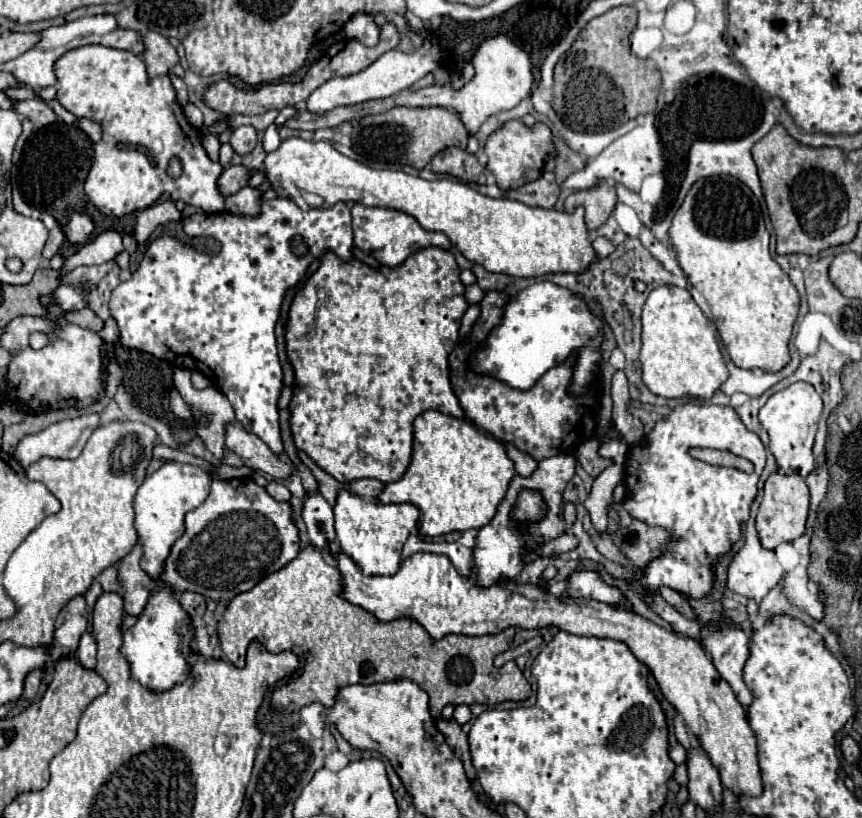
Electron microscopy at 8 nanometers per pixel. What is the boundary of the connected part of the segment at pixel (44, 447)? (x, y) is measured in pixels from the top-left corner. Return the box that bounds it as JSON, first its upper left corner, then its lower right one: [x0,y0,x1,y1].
[15,414,99,468]

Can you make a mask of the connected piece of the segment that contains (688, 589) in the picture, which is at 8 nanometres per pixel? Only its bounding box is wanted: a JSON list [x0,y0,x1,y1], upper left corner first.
[623,402,765,598]

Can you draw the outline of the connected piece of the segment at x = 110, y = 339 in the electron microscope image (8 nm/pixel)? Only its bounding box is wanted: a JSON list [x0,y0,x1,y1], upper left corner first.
[97,318,119,344]

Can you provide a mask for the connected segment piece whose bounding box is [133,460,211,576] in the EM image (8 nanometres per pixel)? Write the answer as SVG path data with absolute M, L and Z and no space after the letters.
M163 462L163 466L153 472L145 482L139 486L135 496L135 528L137 534L143 540L143 558L141 566L147 574L157 576L161 572L163 560L169 556L169 550L173 542L185 532L183 518L189 510L201 506L209 494L211 478L203 474L201 468L191 464L179 464L179 462Z

